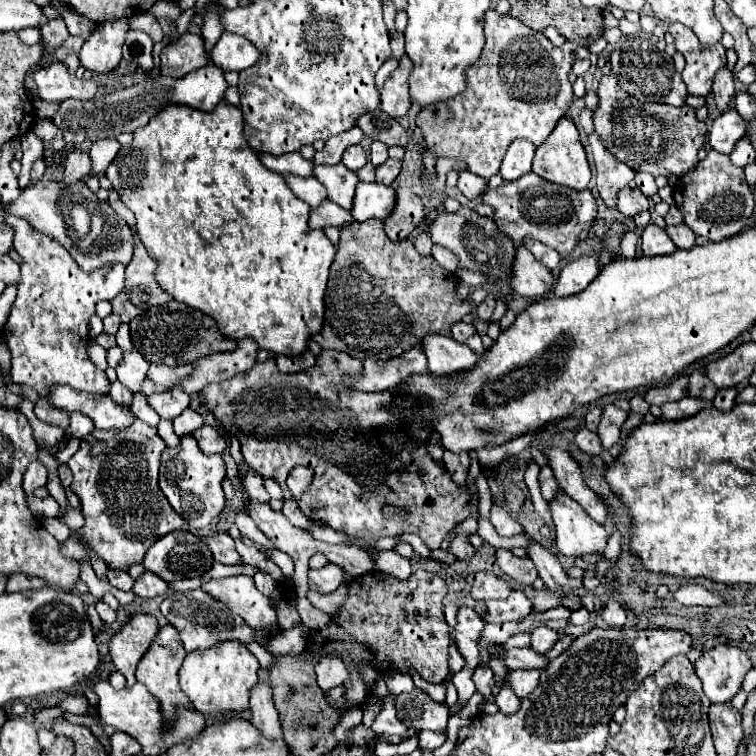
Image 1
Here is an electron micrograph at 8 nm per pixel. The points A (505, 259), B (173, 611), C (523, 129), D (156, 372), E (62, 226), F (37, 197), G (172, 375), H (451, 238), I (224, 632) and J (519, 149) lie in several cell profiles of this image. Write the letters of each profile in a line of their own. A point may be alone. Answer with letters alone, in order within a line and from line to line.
A H
B I
C
D G
E F
J

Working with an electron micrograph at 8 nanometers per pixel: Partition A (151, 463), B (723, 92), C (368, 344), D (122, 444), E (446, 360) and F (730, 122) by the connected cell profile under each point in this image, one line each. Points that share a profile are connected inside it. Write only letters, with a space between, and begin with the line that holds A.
A D
B
C
E
F

